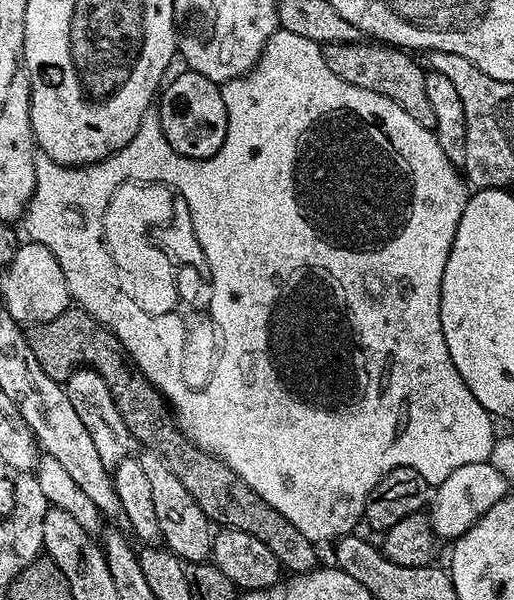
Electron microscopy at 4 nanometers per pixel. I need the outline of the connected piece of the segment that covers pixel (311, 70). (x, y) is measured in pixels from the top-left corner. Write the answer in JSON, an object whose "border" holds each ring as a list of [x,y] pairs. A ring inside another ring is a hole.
{"border":[[[279,28],[278,31],[272,33],[264,46],[262,57],[258,59],[258,65],[252,71],[247,72],[245,76],[229,80],[226,84],[221,85],[222,97],[226,103],[226,117],[228,118],[226,137],[217,154],[210,156],[207,160],[181,156],[179,152],[170,148],[168,138],[164,138],[164,130],[158,117],[157,107],[154,106],[144,110],[140,130],[136,130],[132,142],[128,142],[128,146],[124,146],[119,152],[112,153],[107,160],[98,160],[95,164],[67,166],[57,164],[55,160],[47,156],[35,155],[36,186],[32,198],[26,204],[24,221],[26,220],[26,232],[30,235],[27,237],[31,241],[48,246],[48,250],[52,250],[52,254],[56,254],[56,258],[60,262],[60,270],[64,270],[64,282],[68,282],[68,290],[73,303],[84,309],[88,314],[92,314],[92,318],[96,318],[121,342],[123,350],[129,355],[136,367],[146,375],[148,382],[152,382],[152,386],[156,386],[156,390],[160,390],[160,394],[170,405],[174,419],[178,421],[178,426],[184,435],[196,447],[203,448],[208,454],[212,454],[226,463],[240,479],[248,482],[248,486],[252,486],[252,490],[256,490],[256,494],[260,494],[260,498],[264,498],[264,502],[268,502],[268,506],[272,506],[272,510],[280,510],[280,514],[284,514],[284,518],[288,518],[288,522],[292,522],[292,526],[296,526],[296,530],[300,530],[300,534],[304,534],[304,538],[315,542],[321,542],[321,540],[334,542],[340,536],[351,535],[357,529],[354,527],[358,523],[360,525],[363,523],[366,503],[372,494],[372,490],[392,470],[411,468],[416,470],[416,474],[420,474],[420,478],[424,478],[424,482],[428,482],[431,486],[437,486],[440,482],[444,482],[444,478],[448,478],[448,474],[452,474],[452,470],[460,470],[460,466],[472,466],[472,462],[489,461],[492,446],[496,439],[496,431],[494,432],[496,420],[488,410],[484,410],[484,406],[480,406],[480,402],[476,402],[472,390],[468,390],[464,378],[460,378],[460,370],[456,370],[456,362],[452,362],[452,354],[448,354],[448,342],[444,342],[444,330],[440,326],[440,286],[444,278],[444,266],[448,266],[448,254],[452,250],[452,242],[456,238],[456,226],[460,226],[460,214],[464,214],[464,206],[468,199],[467,181],[464,179],[463,173],[450,161],[448,154],[444,154],[444,150],[440,150],[440,142],[431,129],[420,126],[420,122],[416,122],[416,118],[412,118],[412,114],[400,110],[400,106],[396,106],[396,102],[392,102],[392,98],[388,98],[379,92],[364,90],[360,86],[352,86],[352,82],[344,82],[344,78],[332,74],[328,62],[324,62],[322,49],[323,45],[312,42],[312,38],[300,38],[300,34],[292,34],[292,30]],[[179,204],[183,204],[183,208],[186,208],[190,232],[193,233],[195,244],[198,244],[198,248],[201,248],[201,253],[203,253],[200,262],[185,261],[184,257],[172,246],[169,248],[162,246],[160,237],[163,232],[175,234],[181,228],[179,217],[177,217]],[[190,204],[198,204],[198,230],[196,230],[196,218],[194,218]],[[92,206],[96,206],[96,210],[94,210],[96,214],[102,208],[102,228],[98,228],[98,244],[102,244],[102,252],[106,252],[106,256],[98,250],[98,246],[94,244],[94,238],[86,240],[86,242],[80,240],[82,232],[84,230],[88,232],[90,224],[94,222]],[[182,324],[186,324],[186,340],[182,340]]]}

